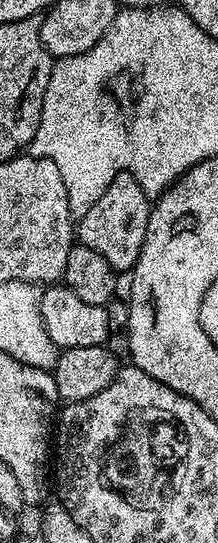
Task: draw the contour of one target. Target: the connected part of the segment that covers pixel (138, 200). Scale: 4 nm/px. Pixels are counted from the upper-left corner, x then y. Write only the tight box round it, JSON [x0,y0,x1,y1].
[78,172,150,274]

